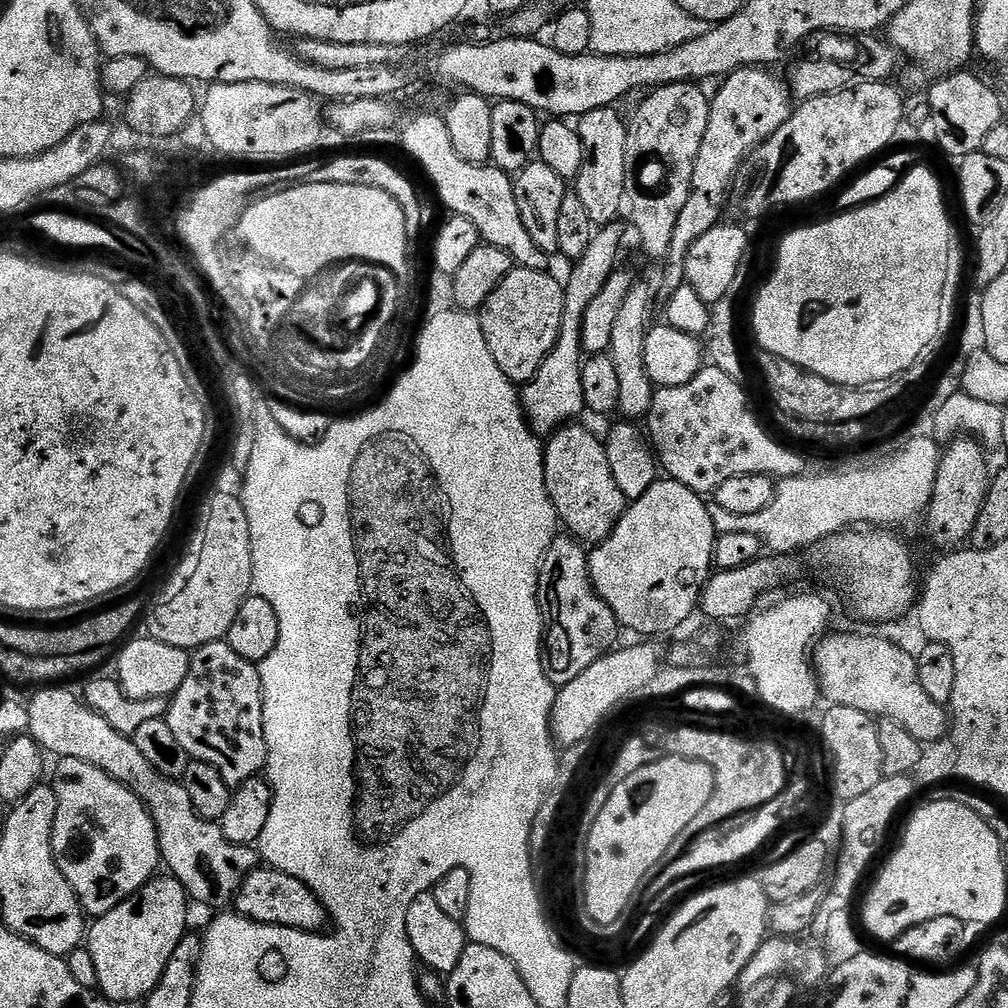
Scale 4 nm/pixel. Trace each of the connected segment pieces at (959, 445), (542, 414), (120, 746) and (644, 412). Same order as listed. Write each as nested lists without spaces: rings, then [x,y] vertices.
[[[957,438],[943,449],[938,478],[934,482],[934,494],[928,504],[926,521],[928,532],[940,550],[956,550],[960,544],[969,539],[974,530],[974,522],[978,522],[978,514],[982,514],[982,506],[986,502],[990,471],[988,460],[984,457],[986,448],[977,439]]]
[[[619,223],[605,224],[593,235],[590,250],[581,260],[571,265],[572,277],[563,281],[564,313],[562,314],[562,330],[554,350],[542,362],[534,379],[523,385],[520,392],[520,405],[524,408],[524,417],[533,432],[541,438],[547,438],[558,429],[565,427],[577,418],[585,415],[584,395],[582,394],[582,374],[586,353],[582,346],[582,320],[586,314],[586,306],[594,302],[597,294],[602,294],[602,286],[617,271],[616,259],[620,256],[620,243],[624,240],[624,232]]]
[[[44,686],[35,691],[37,693],[26,706],[29,712],[27,735],[33,736],[49,757],[61,760],[74,758],[78,762],[90,762],[90,766],[98,766],[98,770],[102,770],[110,778],[129,788],[140,799],[142,806],[154,822],[163,867],[188,891],[189,897],[195,903],[197,900],[208,908],[227,909],[224,907],[227,904],[229,907],[235,901],[241,882],[258,867],[257,849],[246,844],[230,842],[222,834],[219,823],[203,820],[194,810],[190,802],[190,794],[186,794],[180,780],[172,780],[168,776],[158,774],[158,770],[154,770],[154,766],[150,766],[150,762],[140,753],[131,736],[118,734],[114,726],[110,726],[101,715],[90,710],[77,693],[75,695],[67,688],[69,687]]]
[[[640,282],[633,283],[630,294],[626,294],[626,302],[618,313],[618,322],[614,322],[614,334],[610,338],[607,356],[614,362],[614,374],[618,374],[619,415],[628,422],[640,422],[647,417],[651,410],[654,385],[650,374],[646,374],[646,334],[650,327],[652,316],[652,292]]]

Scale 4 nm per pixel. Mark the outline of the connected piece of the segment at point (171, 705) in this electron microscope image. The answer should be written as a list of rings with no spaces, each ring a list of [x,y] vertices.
[[[227,639],[210,642],[195,649],[190,655],[190,670],[186,682],[168,700],[166,719],[178,746],[189,758],[206,762],[222,774],[222,782],[230,789],[241,788],[247,780],[255,780],[265,771],[268,762],[264,737],[264,691],[260,681],[260,669],[246,658],[239,656]]]

